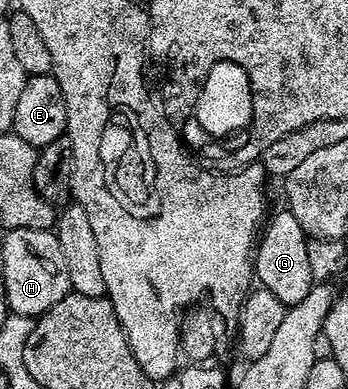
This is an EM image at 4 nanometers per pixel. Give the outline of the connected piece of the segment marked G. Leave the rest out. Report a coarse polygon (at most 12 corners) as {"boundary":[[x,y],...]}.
{"boundary":[[286,207],[269,214],[254,277],[289,307],[316,282],[308,238]]}

